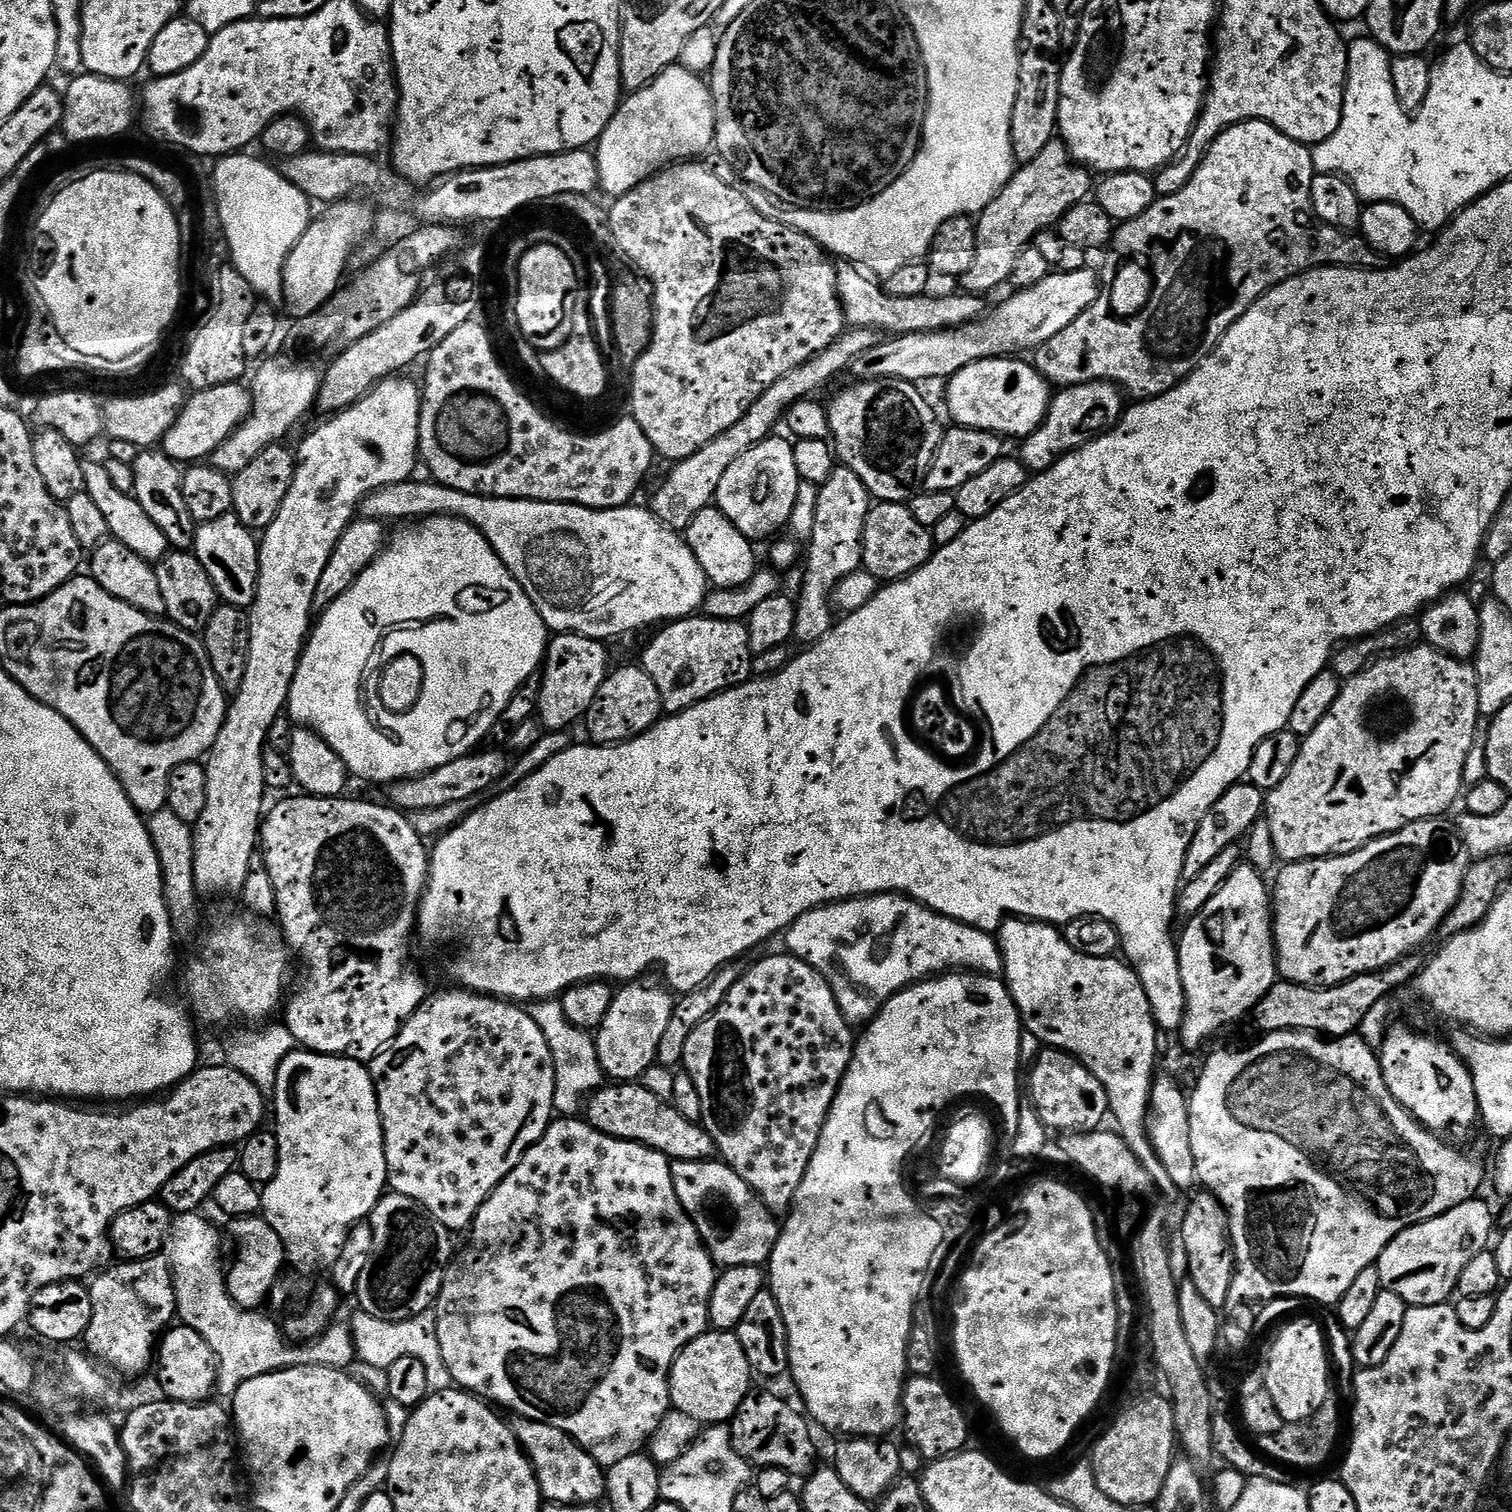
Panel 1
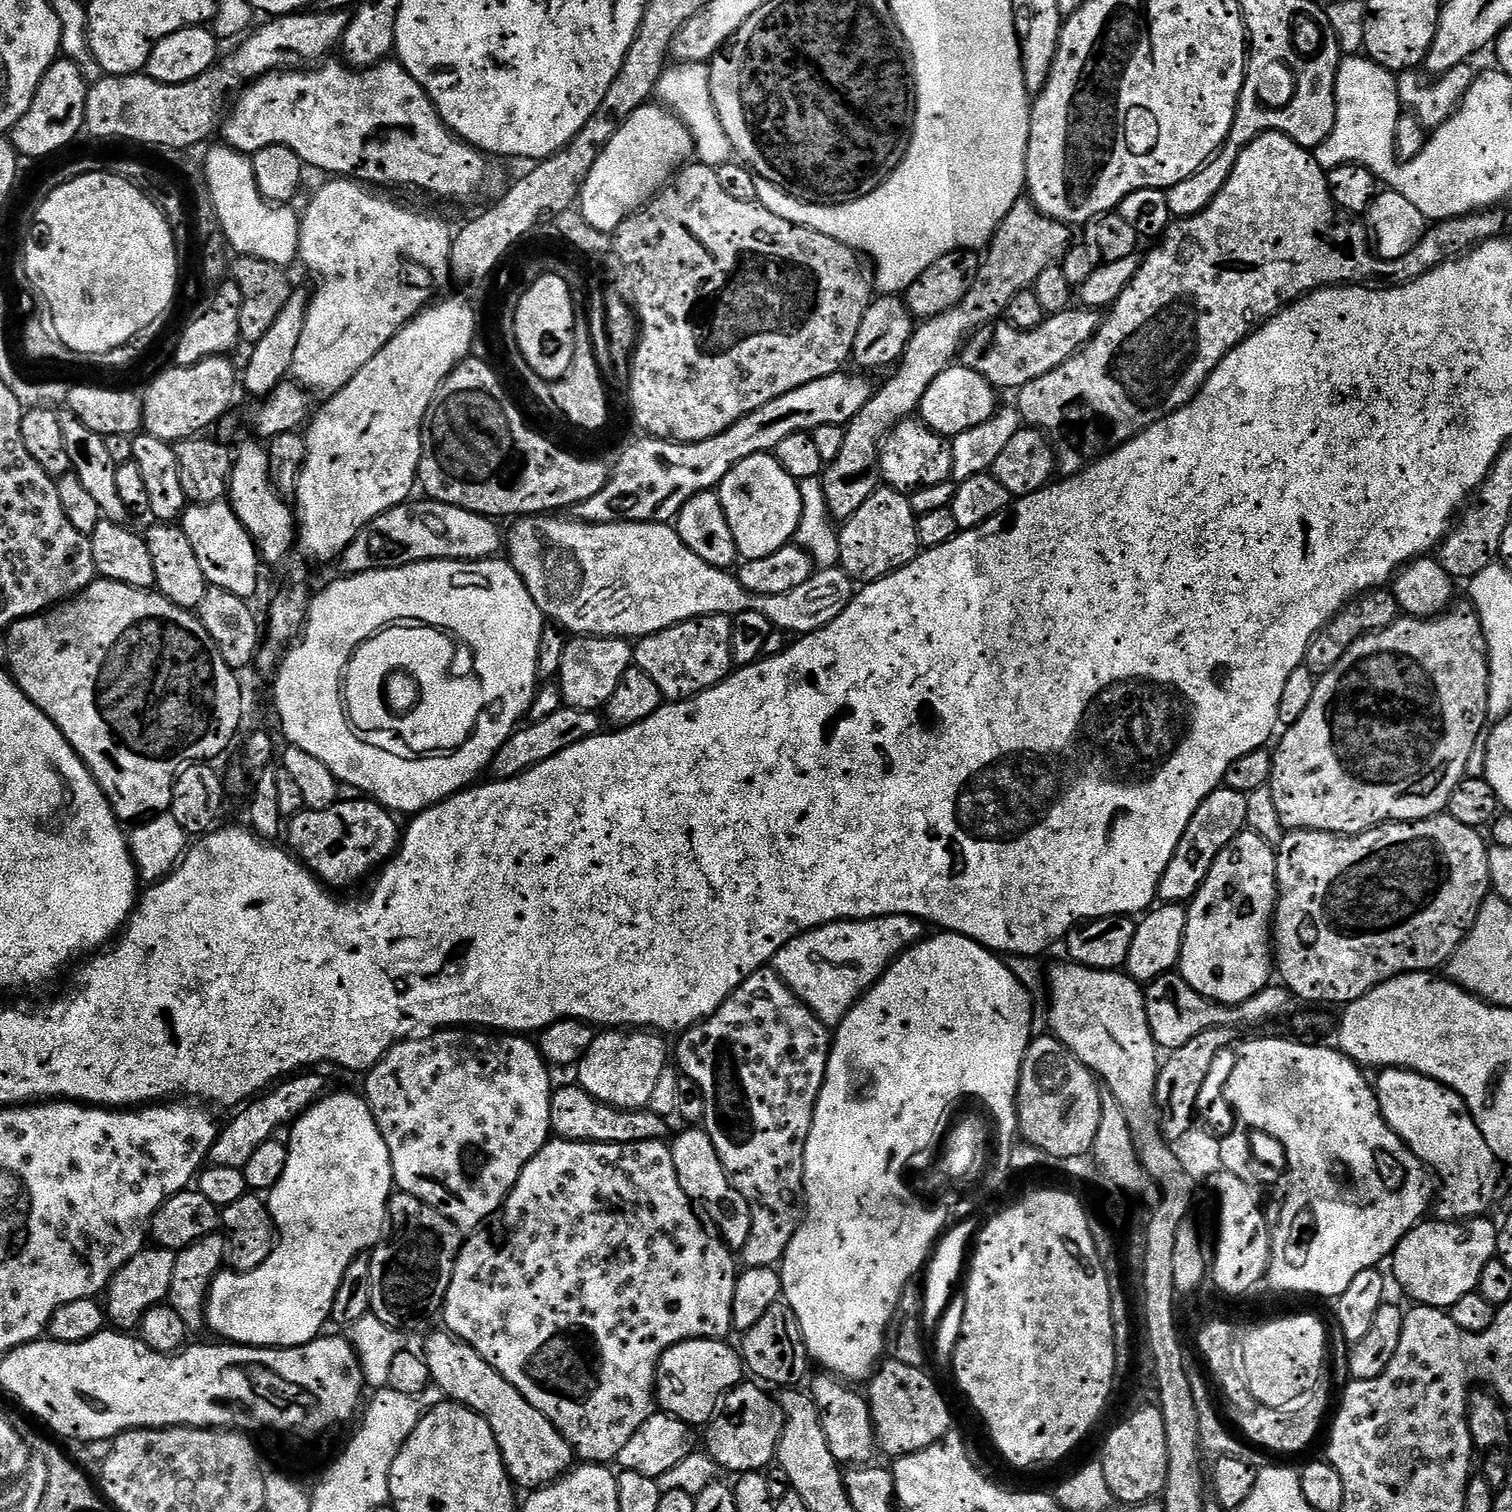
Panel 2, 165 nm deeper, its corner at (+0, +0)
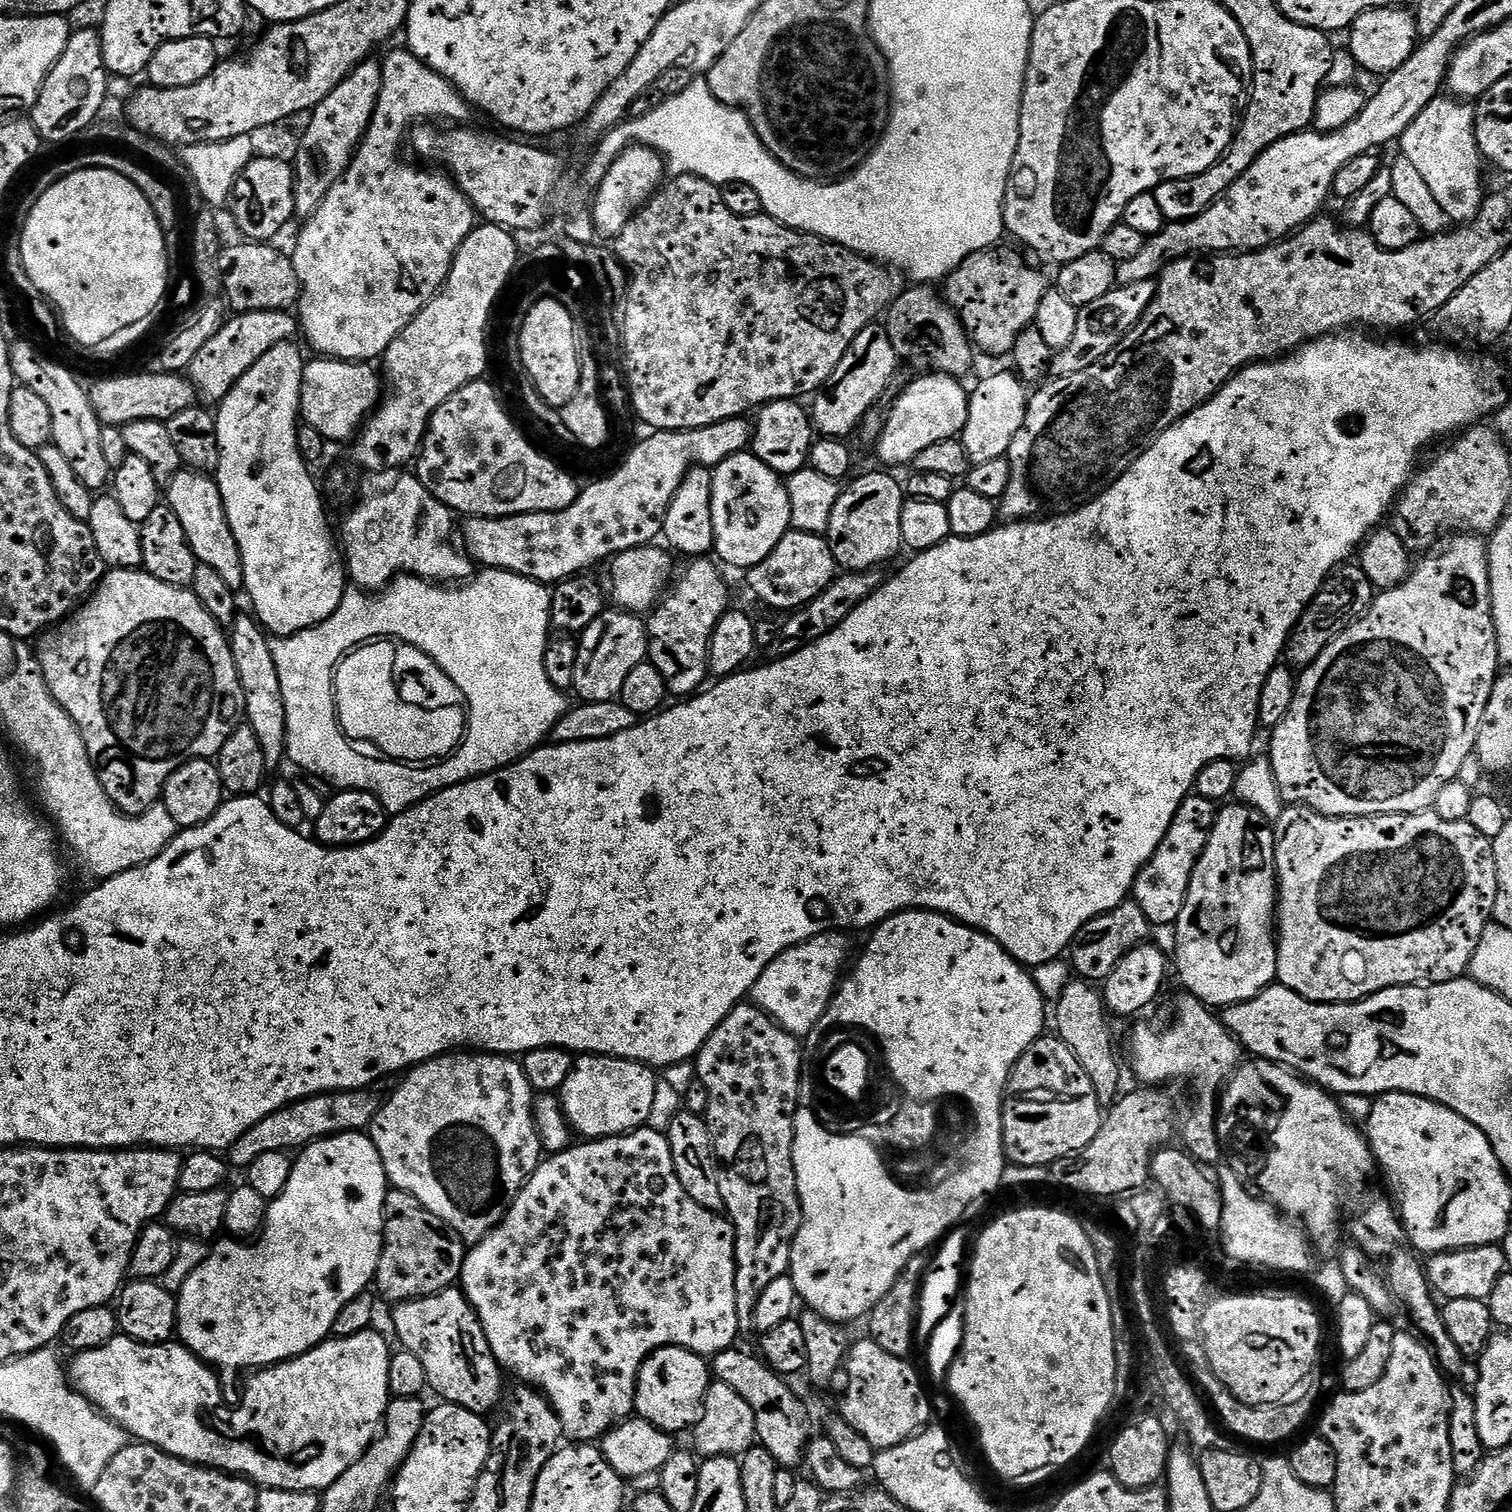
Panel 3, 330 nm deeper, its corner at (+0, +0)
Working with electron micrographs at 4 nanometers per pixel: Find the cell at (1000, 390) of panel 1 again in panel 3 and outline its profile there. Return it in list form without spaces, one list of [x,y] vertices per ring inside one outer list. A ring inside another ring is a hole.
[[[923,374],[896,401],[892,409],[884,416],[884,428],[880,431],[878,447],[880,447],[881,465],[911,465],[912,460],[922,450],[934,446],[939,440],[957,439],[964,431],[964,423],[968,417],[969,389],[963,388],[961,381],[954,376],[939,374]]]

